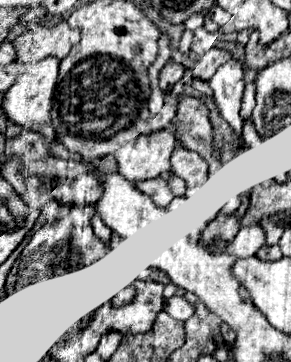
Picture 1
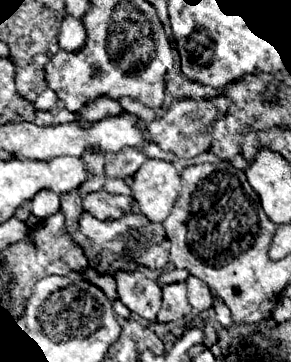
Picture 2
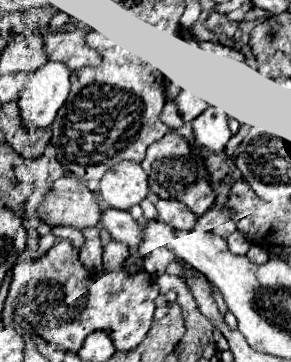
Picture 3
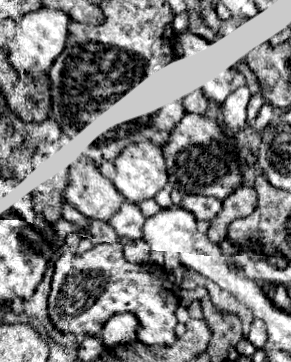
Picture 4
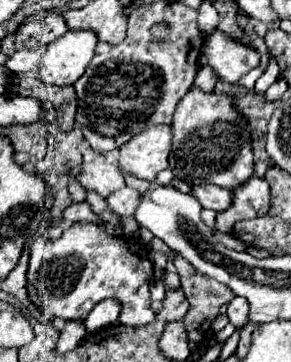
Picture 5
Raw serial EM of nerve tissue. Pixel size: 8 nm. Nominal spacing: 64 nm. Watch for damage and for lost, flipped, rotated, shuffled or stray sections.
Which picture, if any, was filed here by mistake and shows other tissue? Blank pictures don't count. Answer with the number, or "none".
none

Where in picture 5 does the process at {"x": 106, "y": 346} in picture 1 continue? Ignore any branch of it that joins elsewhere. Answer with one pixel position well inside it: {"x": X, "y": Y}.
{"x": 105, "y": 314}

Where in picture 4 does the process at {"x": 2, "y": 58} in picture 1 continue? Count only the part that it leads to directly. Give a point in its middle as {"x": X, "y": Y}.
{"x": 15, "y": 3}

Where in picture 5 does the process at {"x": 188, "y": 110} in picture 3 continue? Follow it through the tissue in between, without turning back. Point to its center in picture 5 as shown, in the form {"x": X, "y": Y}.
{"x": 230, "y": 60}

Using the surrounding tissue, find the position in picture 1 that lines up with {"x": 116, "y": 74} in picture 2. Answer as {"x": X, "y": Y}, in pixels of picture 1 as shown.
{"x": 87, "y": 251}

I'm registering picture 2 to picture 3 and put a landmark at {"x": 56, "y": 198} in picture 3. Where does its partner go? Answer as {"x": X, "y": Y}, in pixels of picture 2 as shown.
{"x": 196, "y": 132}

